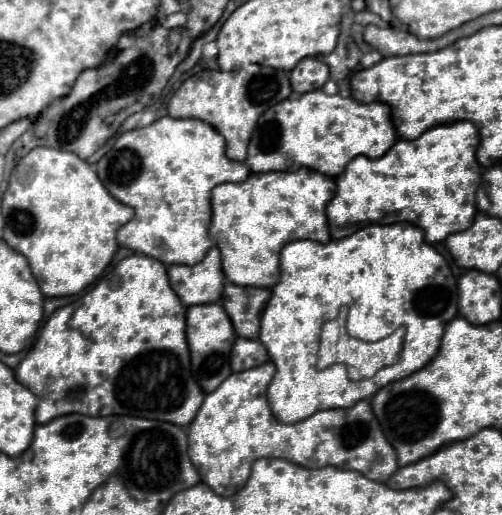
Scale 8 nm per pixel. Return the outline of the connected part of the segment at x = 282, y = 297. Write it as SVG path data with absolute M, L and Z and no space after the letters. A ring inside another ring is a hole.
M414 223L394 225L366 225L344 239L330 243L318 243L312 239L300 239L284 245L280 253L280 283L272 289L272 297L262 315L260 341L268 349L270 359L276 365L276 375L268 385L268 403L280 423L298 423L308 419L316 411L324 409L348 409L362 399L370 399L380 387L390 381L404 379L432 361L440 347L444 327L458 315L458 281L450 273L444 257L426 243L424 231ZM342 305L350 307L348 333L362 341L384 339L404 325L406 357L400 357L394 365L380 369L374 377L362 381L350 381L344 365L332 365L328 369L316 367L318 343L322 325L338 315Z

